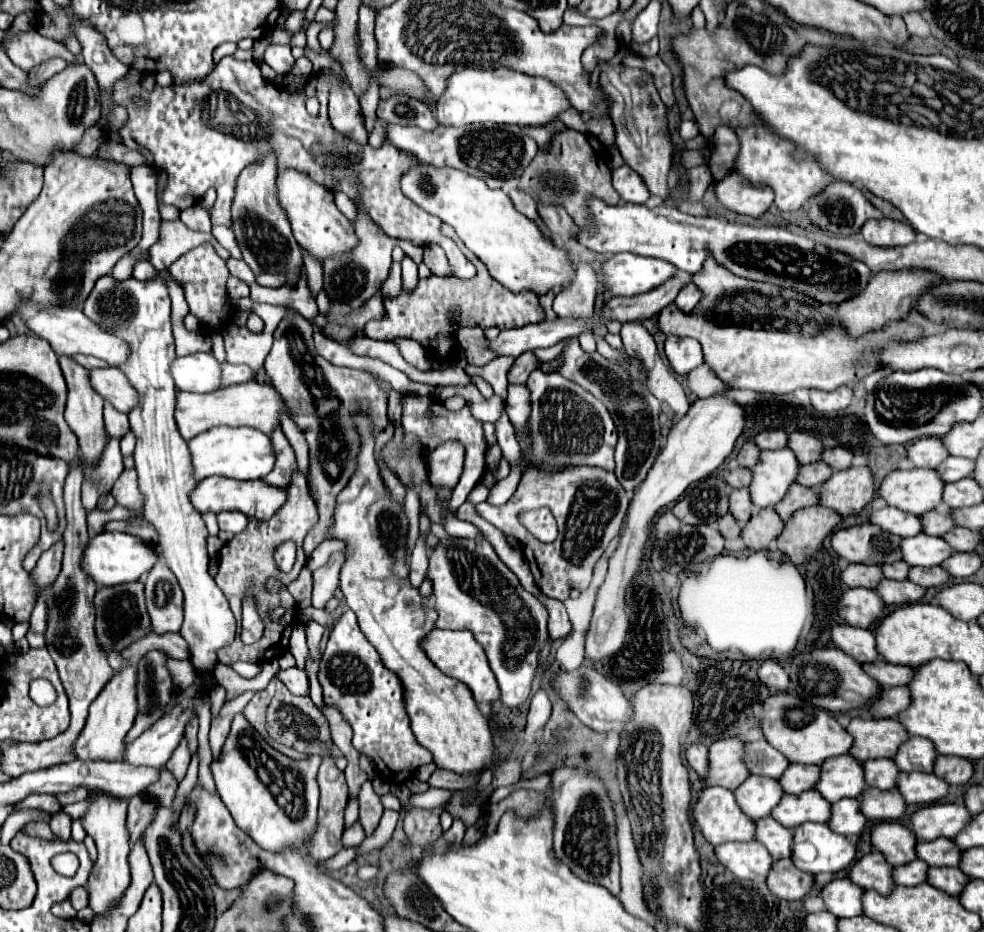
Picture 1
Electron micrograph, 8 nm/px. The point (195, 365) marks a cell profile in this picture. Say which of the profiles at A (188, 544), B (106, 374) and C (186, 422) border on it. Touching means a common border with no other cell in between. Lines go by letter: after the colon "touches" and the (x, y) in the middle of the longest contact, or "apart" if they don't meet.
A: touches (171, 375)
B: apart
C: touches (199, 392)

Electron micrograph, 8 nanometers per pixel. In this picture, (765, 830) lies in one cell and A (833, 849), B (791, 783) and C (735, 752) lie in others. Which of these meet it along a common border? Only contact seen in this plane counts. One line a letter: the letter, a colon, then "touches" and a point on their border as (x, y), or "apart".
A: touches (792, 844)
B: apart
C: apart

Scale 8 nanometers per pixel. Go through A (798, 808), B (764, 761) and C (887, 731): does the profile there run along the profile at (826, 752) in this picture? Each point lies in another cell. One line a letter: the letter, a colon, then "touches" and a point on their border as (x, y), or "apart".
A: apart
B: touches (778, 751)
C: touches (852, 736)

